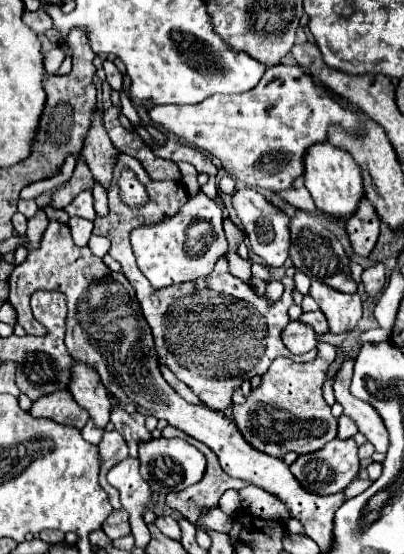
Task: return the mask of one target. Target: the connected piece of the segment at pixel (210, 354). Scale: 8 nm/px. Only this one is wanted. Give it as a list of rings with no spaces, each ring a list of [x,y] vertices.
[[[122,155],[122,159],[118,161],[116,171],[120,173],[122,169],[130,169],[136,179],[146,187],[148,201],[138,207],[128,207],[120,199],[120,187],[112,185],[108,193],[110,213],[94,221],[94,235],[104,235],[112,241],[110,255],[122,265],[122,273],[136,291],[144,317],[152,327],[160,365],[166,365],[180,381],[196,391],[204,405],[224,411],[232,405],[234,389],[240,387],[246,379],[250,381],[256,375],[264,375],[276,357],[282,355],[300,363],[314,359],[316,349],[303,355],[292,355],[280,339],[280,331],[288,325],[288,307],[294,303],[292,291],[296,285],[292,277],[282,279],[284,295],[274,305],[268,305],[266,297],[258,297],[250,285],[232,277],[226,259],[218,259],[214,275],[210,275],[210,279],[154,289],[136,267],[136,259],[132,257],[130,247],[130,231],[146,223],[155,224],[170,215],[176,215],[178,209],[188,201],[188,191],[180,181],[150,179],[140,161],[130,155]]]

